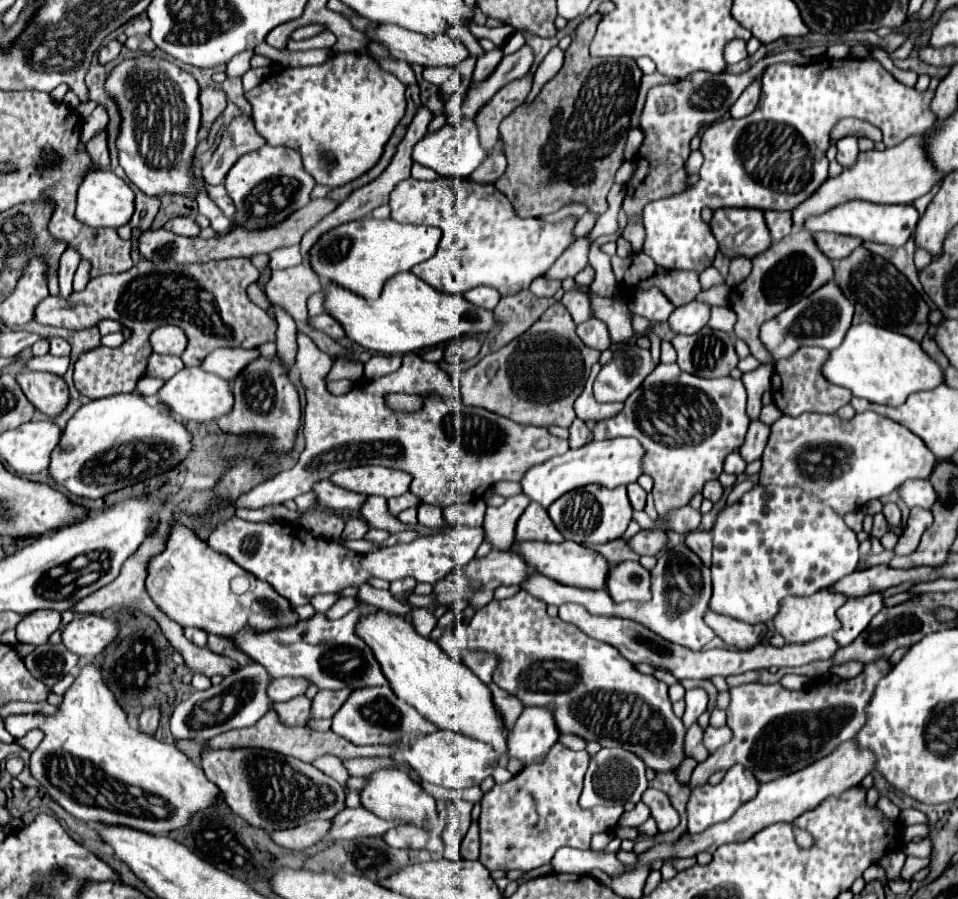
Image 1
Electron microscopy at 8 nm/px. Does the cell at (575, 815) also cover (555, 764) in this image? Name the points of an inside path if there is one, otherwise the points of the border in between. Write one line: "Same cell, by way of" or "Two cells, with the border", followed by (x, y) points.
Same cell, by way of (566, 809), (562, 772)

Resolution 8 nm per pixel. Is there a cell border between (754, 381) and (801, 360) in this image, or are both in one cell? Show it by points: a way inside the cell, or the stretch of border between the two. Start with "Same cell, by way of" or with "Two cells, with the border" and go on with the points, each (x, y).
Two cells, with the border (770, 390), (772, 386), (772, 377), (774, 372), (773, 364)

